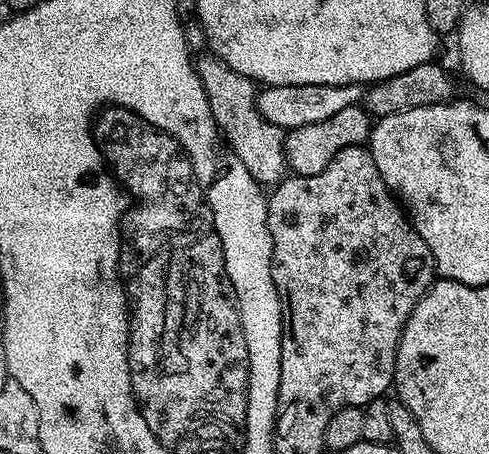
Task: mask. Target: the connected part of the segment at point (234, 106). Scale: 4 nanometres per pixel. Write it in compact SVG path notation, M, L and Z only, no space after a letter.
M211 53L197 54L194 59L196 71L200 74L202 85L206 89L206 97L210 101L210 113L214 117L219 134L228 150L234 152L238 161L250 169L250 177L254 177L261 185L275 185L285 178L284 161L284 128L270 125L262 113L256 108L257 84L242 77L242 73L234 73L230 65L226 65L217 55Z

